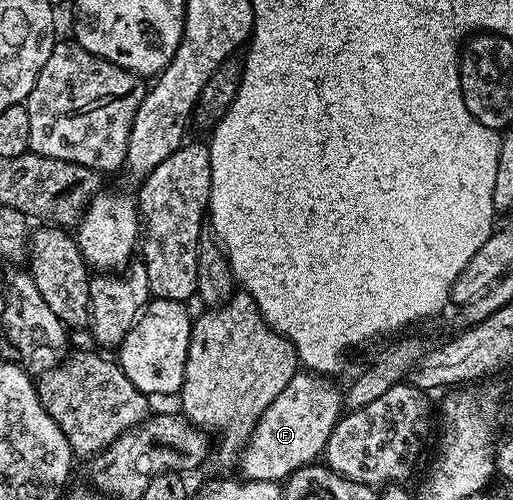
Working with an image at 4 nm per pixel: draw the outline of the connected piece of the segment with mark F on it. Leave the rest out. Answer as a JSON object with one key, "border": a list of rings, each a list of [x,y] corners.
{"border":[[[296,372],[293,380],[285,384],[281,396],[277,396],[277,400],[273,400],[273,404],[269,404],[269,408],[265,408],[265,412],[257,420],[251,439],[238,455],[237,463],[239,462],[239,470],[243,473],[240,475],[244,479],[282,483],[290,474],[303,466],[312,465],[322,455],[333,428],[345,410],[344,391],[338,390],[331,381],[330,377],[314,372]]]}

